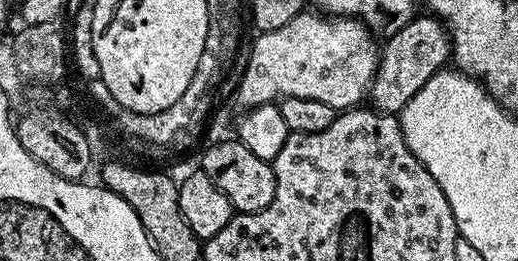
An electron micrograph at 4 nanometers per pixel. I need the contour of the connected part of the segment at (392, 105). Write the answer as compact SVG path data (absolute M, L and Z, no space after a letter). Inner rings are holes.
M415 16L396 32L396 36L385 39L378 56L374 83L368 91L369 101L374 101L371 102L373 109L384 114L401 115L412 96L416 96L416 92L420 92L420 88L424 88L424 84L428 84L428 80L451 61L450 33L437 18L425 17Z

